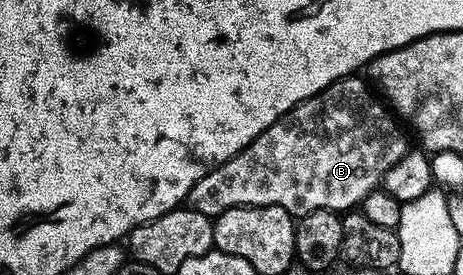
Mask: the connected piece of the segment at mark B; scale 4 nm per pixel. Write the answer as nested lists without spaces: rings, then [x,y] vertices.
[[[350,77],[335,81],[326,91],[321,91],[315,97],[292,107],[283,117],[279,117],[279,121],[275,121],[275,125],[271,125],[266,131],[259,133],[259,137],[255,137],[255,141],[251,141],[251,145],[247,145],[239,154],[231,157],[231,161],[219,165],[211,173],[207,173],[207,177],[203,177],[197,182],[189,191],[188,206],[192,207],[194,211],[210,217],[222,215],[223,212],[232,207],[262,207],[263,205],[279,205],[283,209],[287,209],[287,213],[294,217],[300,217],[319,209],[345,213],[356,208],[371,192],[382,186],[385,174],[391,169],[391,165],[395,165],[397,161],[402,159],[411,147],[411,143],[405,140],[404,133],[397,128],[398,120],[395,118],[394,112],[387,109],[384,102],[381,102],[382,104],[377,103],[378,96],[376,94],[373,96],[369,92],[370,84],[364,78],[362,78],[363,80],[357,78],[361,77]]]

